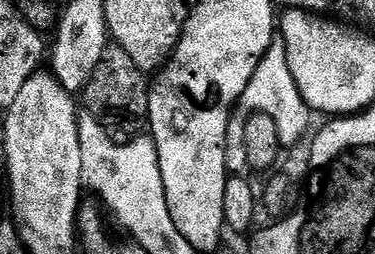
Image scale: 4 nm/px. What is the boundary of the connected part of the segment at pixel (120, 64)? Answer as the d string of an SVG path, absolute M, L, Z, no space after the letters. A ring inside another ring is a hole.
M113 43L105 48L99 63L83 90L85 97L85 109L88 116L98 125L105 126L106 130L118 129L125 135L137 135L146 128L149 119L149 91L150 82L144 81L142 70L123 51L120 45Z

